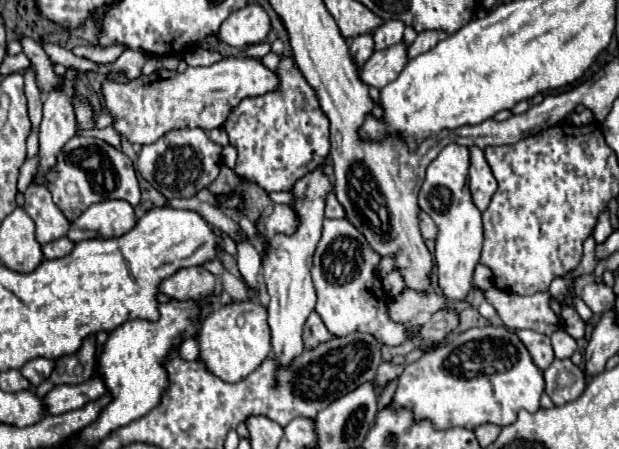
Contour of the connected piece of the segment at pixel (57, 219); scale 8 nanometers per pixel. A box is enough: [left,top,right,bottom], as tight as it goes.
[24,181,70,245]

